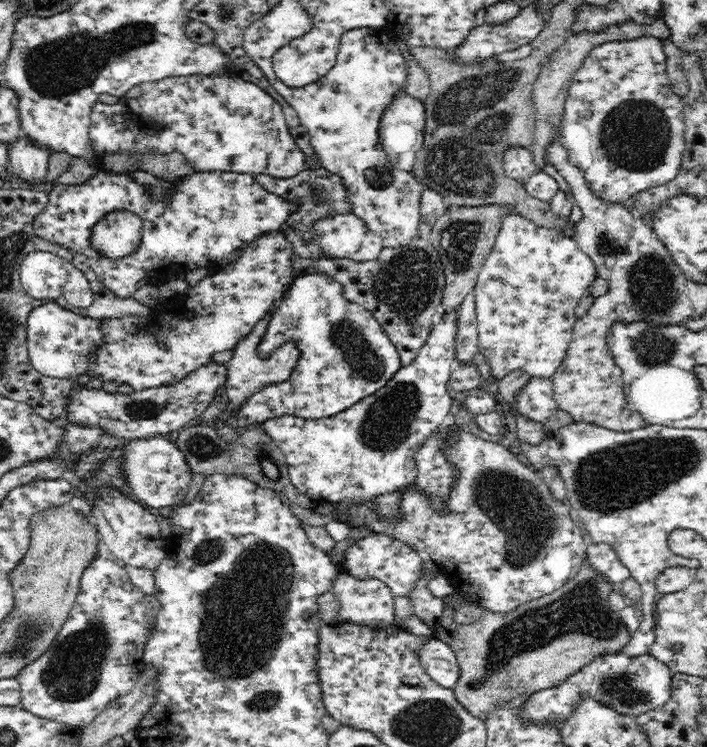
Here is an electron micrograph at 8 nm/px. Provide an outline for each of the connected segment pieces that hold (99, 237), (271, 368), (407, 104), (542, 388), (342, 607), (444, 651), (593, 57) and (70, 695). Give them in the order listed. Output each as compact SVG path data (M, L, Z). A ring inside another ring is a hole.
M126 213L107 214L99 225L94 227L93 245L99 250L103 250L105 254L114 258L114 256L122 256L122 254L130 254L140 240L140 232L142 221L140 218Z
M280 301L275 303L268 312L254 325L250 334L241 338L241 341L233 349L234 354L228 367L230 367L230 380L226 384L226 393L230 398L228 409L234 409L236 406L242 405L252 394L262 389L265 385L270 383L282 384L284 380L291 378L298 362L300 362L301 352L297 344L292 341L283 342L278 348L275 348L268 359L260 359L257 351L258 346L261 345L262 339L268 330L272 315L275 313Z
M400 86L390 104L382 110L378 124L378 136L382 148L387 152L389 161L398 169L411 172L415 164L417 152L424 146L425 130L427 127L427 112L422 99L416 98Z
M531 378L518 396L517 410L527 414L530 419L546 423L558 408L554 399L553 382L542 378Z
M338 570L330 591L338 601L338 612L331 620L326 619L326 623L366 627L374 631L386 631L387 634L398 634L402 630L397 621L396 596L382 579L375 576L358 578L347 571Z
M438 638L425 640L416 648L422 668L440 686L454 689L461 675L459 660L454 649Z
M646 35L631 41L603 42L584 56L568 84L558 140L566 149L570 165L582 171L594 196L610 205L622 205L640 191L664 185L678 176L684 150L681 100L672 90L660 38Z
M98 556L98 558L87 568L81 578L81 585L76 602L74 603L74 608L70 611L68 620L64 623L61 630L62 632L60 632L60 636L56 638L56 642L52 643L52 646L50 646L50 648L42 654L40 658L38 658L38 660L35 660L28 666L25 666L18 673L18 676L15 676L21 686L22 708L42 718L49 718L52 721L83 727L92 724L92 722L97 719L97 716L100 716L100 714L108 710L109 706L117 698L128 694L134 686L136 686L138 677L142 674L142 670L145 665L142 658L146 643L149 640L149 632L146 630L144 595L145 593L143 590L140 590L140 588L131 583L127 570L124 567L120 567L120 564L104 559L103 556Z

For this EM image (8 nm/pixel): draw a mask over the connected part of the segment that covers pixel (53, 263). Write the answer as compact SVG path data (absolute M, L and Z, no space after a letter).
M52 252L28 253L28 256L21 262L19 275L24 290L32 298L69 303L74 307L89 307L93 303L93 290L85 272L73 262Z

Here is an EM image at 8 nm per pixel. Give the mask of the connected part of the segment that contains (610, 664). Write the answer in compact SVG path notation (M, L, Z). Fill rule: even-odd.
M621 652L609 657L596 658L588 666L569 677L566 683L554 689L546 689L534 695L525 708L525 714L533 720L542 718L568 718L568 712L582 694L591 694L594 698L613 706L618 712L634 717L650 708L662 706L670 698L671 668L653 655L636 660L629 659Z

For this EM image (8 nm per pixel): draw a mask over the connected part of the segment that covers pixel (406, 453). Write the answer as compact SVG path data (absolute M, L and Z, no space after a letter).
M460 304L441 311L426 344L420 349L418 358L412 362L412 366L403 367L384 389L370 395L364 402L326 418L305 420L285 415L270 418L258 425L285 454L290 478L300 492L320 502L341 502L387 494L399 490L398 488L404 484L414 482L416 478L414 450L438 429L452 406L452 396L448 390L453 372L452 364L458 358L459 306Z

